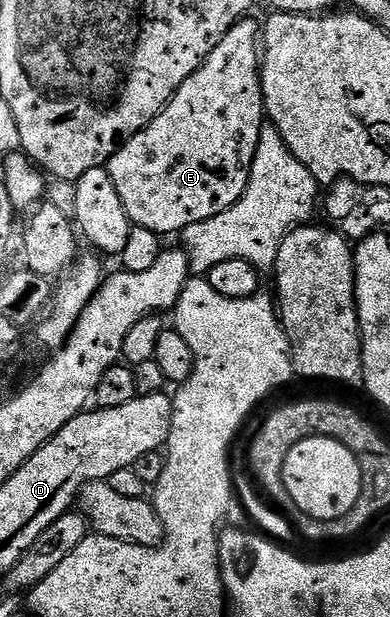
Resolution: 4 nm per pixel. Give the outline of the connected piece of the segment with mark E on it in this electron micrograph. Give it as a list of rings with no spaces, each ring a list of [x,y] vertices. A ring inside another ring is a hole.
[[[248,16],[229,28],[221,44],[209,52],[201,68],[197,68],[197,72],[193,72],[193,76],[189,76],[181,88],[177,88],[170,104],[107,161],[106,168],[109,176],[113,176],[117,196],[121,196],[121,204],[125,204],[125,212],[134,225],[149,228],[160,236],[178,235],[189,228],[189,224],[201,224],[201,220],[209,220],[225,212],[237,204],[245,192],[261,128],[265,124],[263,89],[259,75],[261,26],[253,19],[254,17]]]

